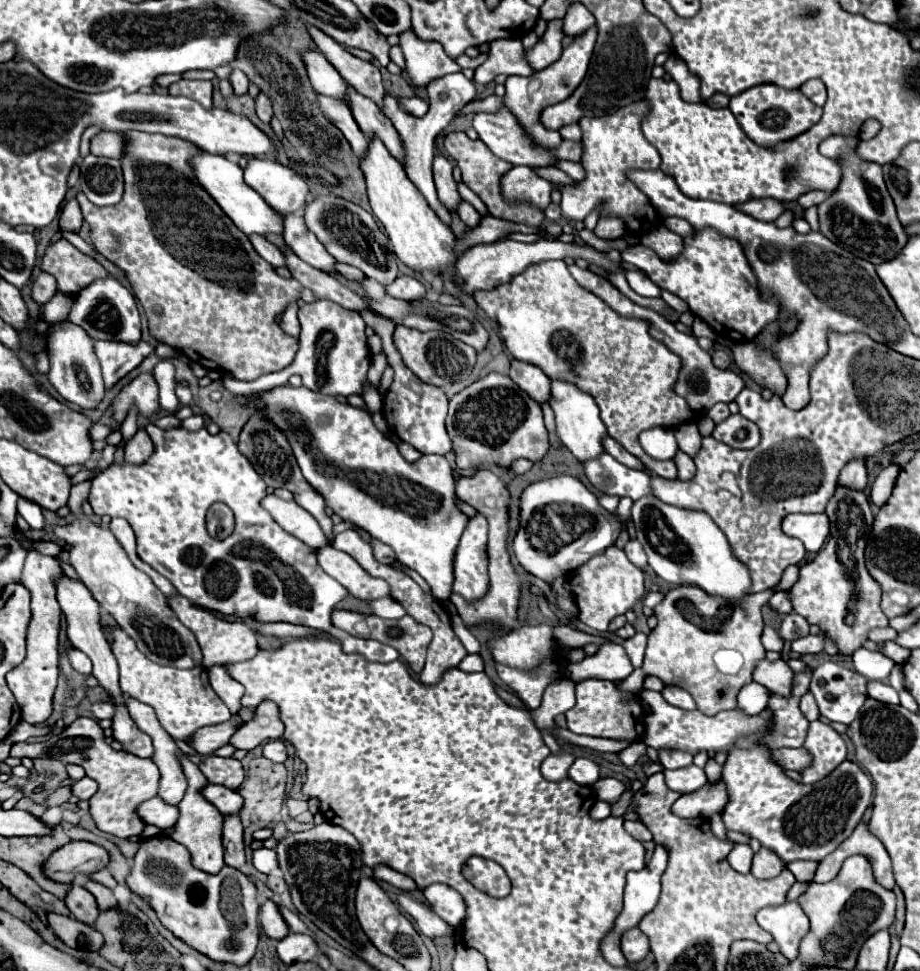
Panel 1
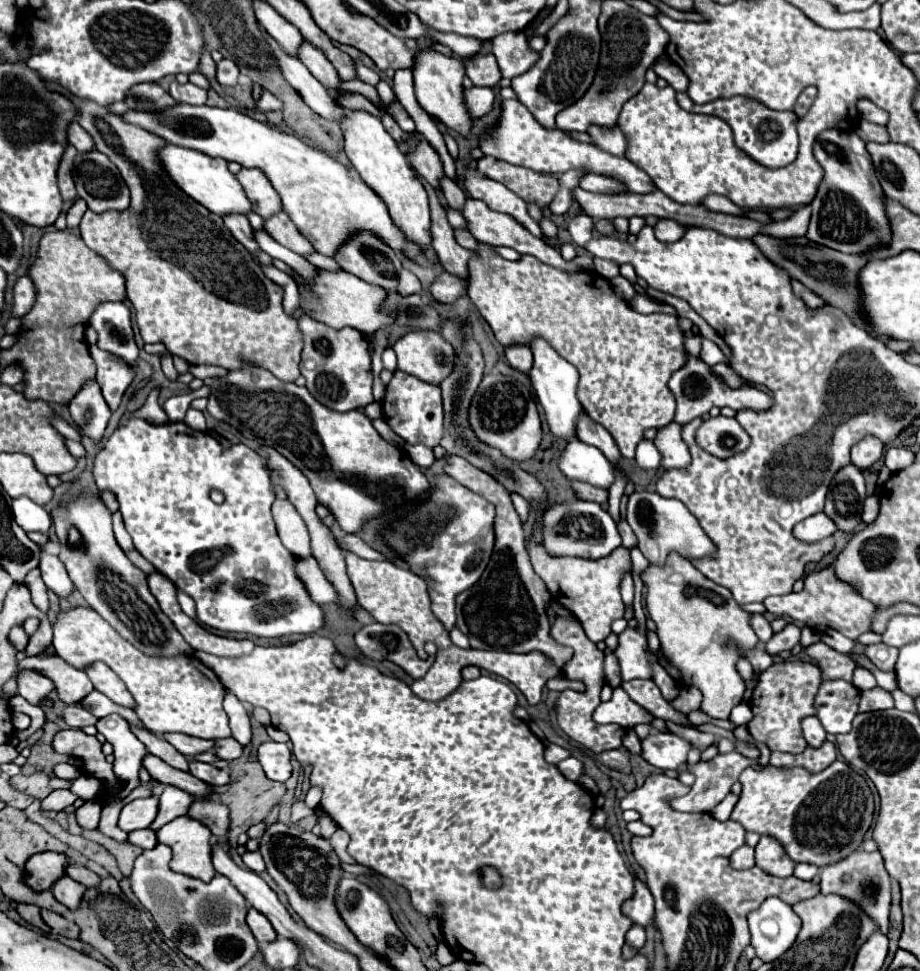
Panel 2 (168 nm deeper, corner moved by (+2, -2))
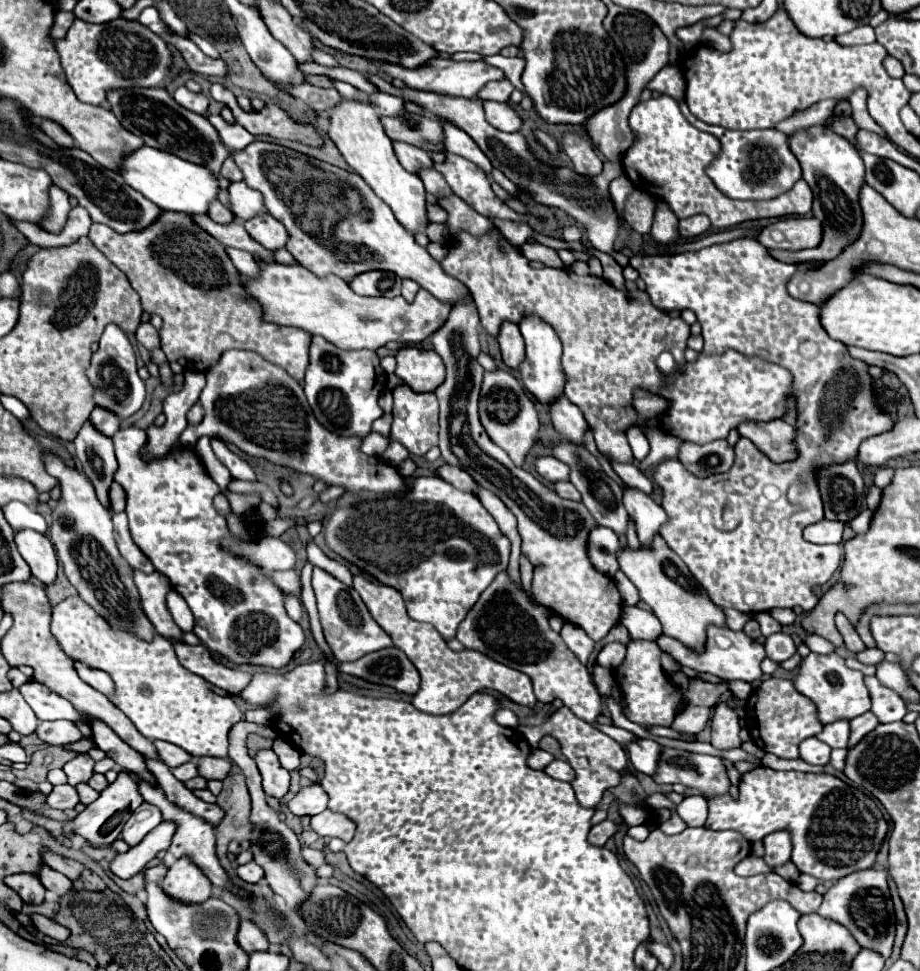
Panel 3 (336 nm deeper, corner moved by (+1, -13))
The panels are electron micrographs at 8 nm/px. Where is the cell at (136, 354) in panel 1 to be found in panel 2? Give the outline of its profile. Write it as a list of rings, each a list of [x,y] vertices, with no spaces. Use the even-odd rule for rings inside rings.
[[[97,345],[89,347],[89,353],[97,365],[97,383],[101,385],[101,393],[111,409],[117,409],[121,397],[129,383],[135,377],[137,367],[125,367],[121,359],[115,359],[111,353],[99,349]]]

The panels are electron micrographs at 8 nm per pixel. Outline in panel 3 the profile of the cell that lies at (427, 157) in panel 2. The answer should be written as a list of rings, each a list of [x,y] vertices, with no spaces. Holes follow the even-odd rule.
[[[392,142],[394,146],[394,154],[398,158],[398,162],[408,170],[408,172],[418,172],[418,168],[432,168],[432,158],[416,148],[416,146],[410,146],[406,142]]]

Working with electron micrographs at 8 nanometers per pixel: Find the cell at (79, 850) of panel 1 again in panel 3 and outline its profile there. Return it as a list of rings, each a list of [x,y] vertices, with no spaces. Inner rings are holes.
[[[16,874],[6,876],[4,884],[12,888],[26,904],[42,904],[46,888],[40,884],[40,880],[34,874]]]

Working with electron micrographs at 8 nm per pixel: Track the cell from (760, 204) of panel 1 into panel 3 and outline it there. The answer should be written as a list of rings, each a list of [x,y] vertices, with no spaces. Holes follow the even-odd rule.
[[[696,214],[680,220],[680,236],[682,238],[698,238],[710,230],[710,218],[704,214]]]

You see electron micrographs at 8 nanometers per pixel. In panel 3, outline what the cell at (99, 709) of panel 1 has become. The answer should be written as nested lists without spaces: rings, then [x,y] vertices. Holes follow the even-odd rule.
[[[52,720],[52,722],[40,722],[36,728],[36,734],[42,742],[50,746],[64,746],[70,742],[78,742],[82,738],[80,730],[70,720]]]

